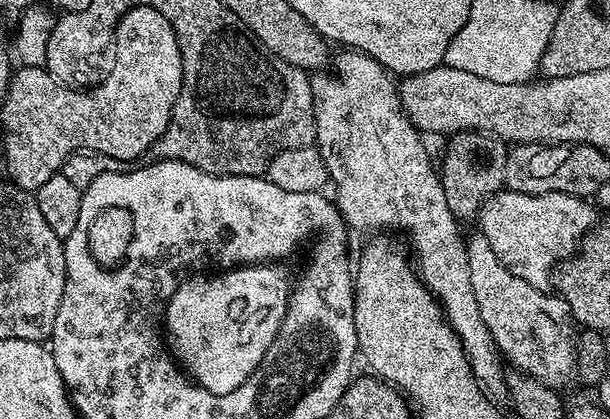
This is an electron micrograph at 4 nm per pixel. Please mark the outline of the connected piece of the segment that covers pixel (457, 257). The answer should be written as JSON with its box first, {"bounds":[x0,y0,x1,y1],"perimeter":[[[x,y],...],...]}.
{"bounds":[311,49,510,401],"perimeter":[[[344,49],[339,52],[341,55],[334,59],[334,67],[336,63],[336,72],[333,75],[329,73],[316,73],[311,76],[312,81],[312,108],[314,109],[314,121],[316,122],[316,142],[324,164],[328,170],[328,178],[331,186],[336,186],[336,195],[334,194],[334,202],[336,208],[340,210],[340,216],[344,218],[345,224],[349,228],[357,227],[360,231],[376,231],[372,233],[392,233],[388,231],[401,231],[402,234],[408,235],[408,239],[412,242],[412,247],[416,250],[416,259],[414,255],[414,266],[419,274],[421,281],[427,285],[428,290],[432,292],[432,296],[440,302],[440,306],[444,308],[444,315],[448,319],[448,323],[454,329],[454,333],[462,341],[466,357],[470,361],[470,367],[474,373],[476,380],[480,386],[484,388],[488,398],[493,401],[507,400],[510,392],[508,389],[508,381],[506,378],[505,360],[499,348],[496,347],[494,337],[491,336],[490,329],[486,327],[485,321],[482,321],[482,315],[479,313],[477,298],[474,297],[473,286],[470,285],[470,270],[467,264],[467,245],[465,236],[460,236],[461,224],[454,217],[454,213],[450,213],[450,205],[446,205],[446,193],[440,184],[440,177],[437,168],[432,168],[432,159],[428,156],[428,151],[424,148],[421,132],[404,115],[404,110],[400,107],[400,93],[397,84],[394,82],[390,72],[380,64],[376,59],[371,59],[369,55],[355,49]]]}

